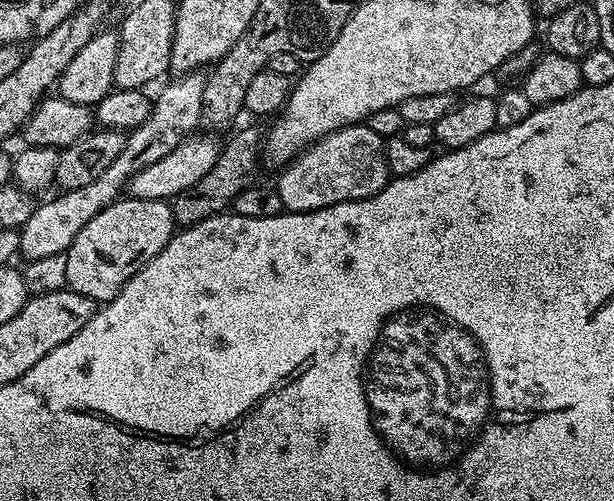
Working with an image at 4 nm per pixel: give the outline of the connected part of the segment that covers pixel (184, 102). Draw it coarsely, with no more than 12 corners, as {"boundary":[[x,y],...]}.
{"boundary":[[203,74],[151,100],[122,153],[90,185],[37,202],[25,260],[65,254],[84,226],[201,126]]}

